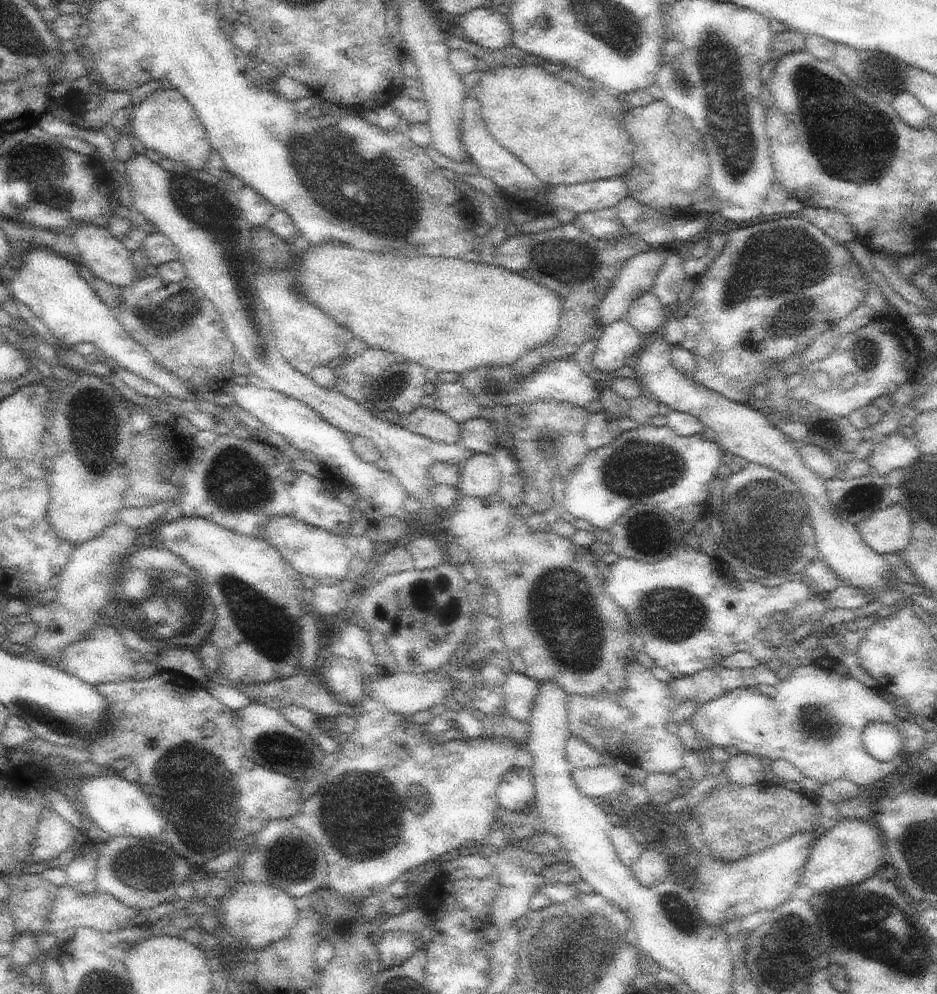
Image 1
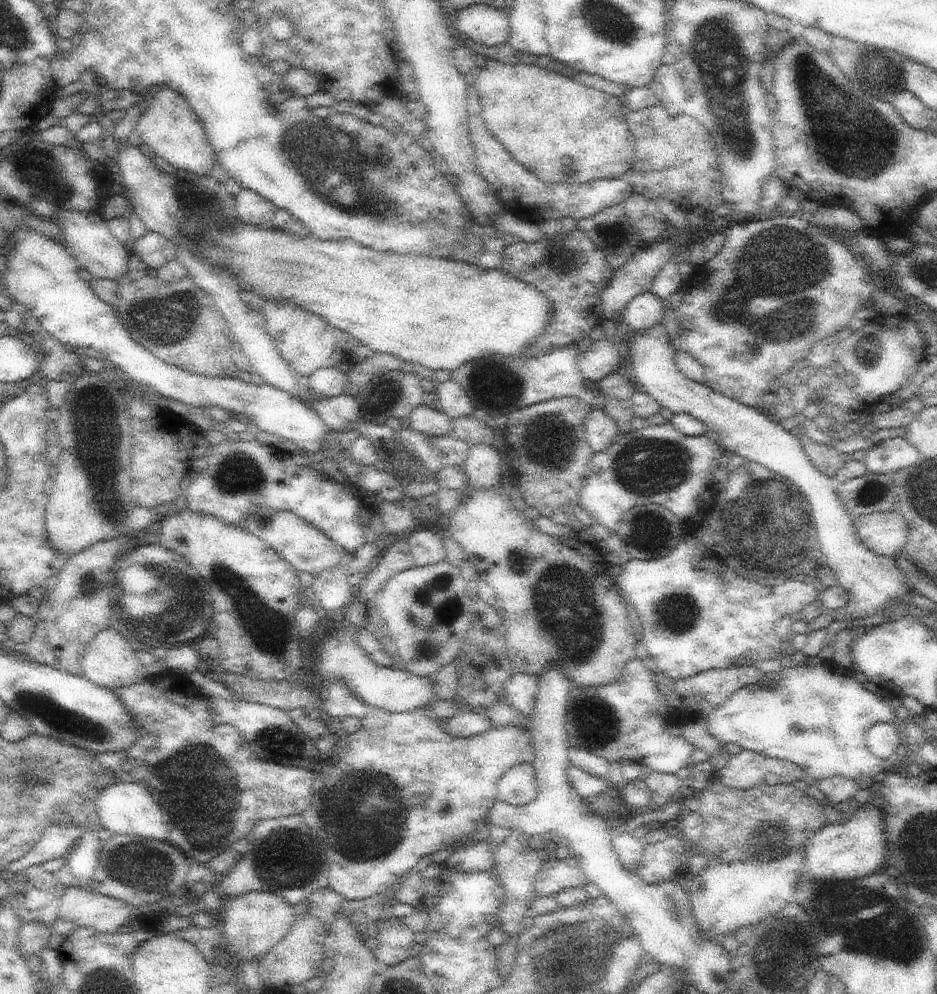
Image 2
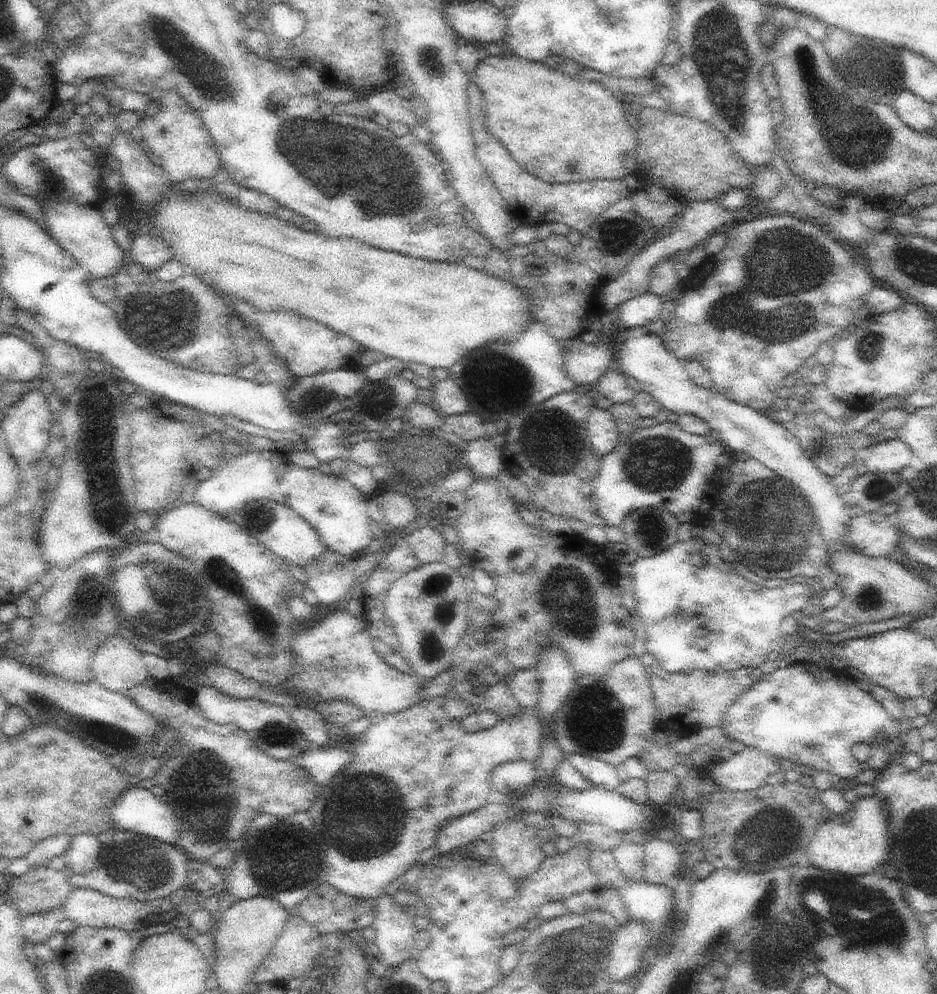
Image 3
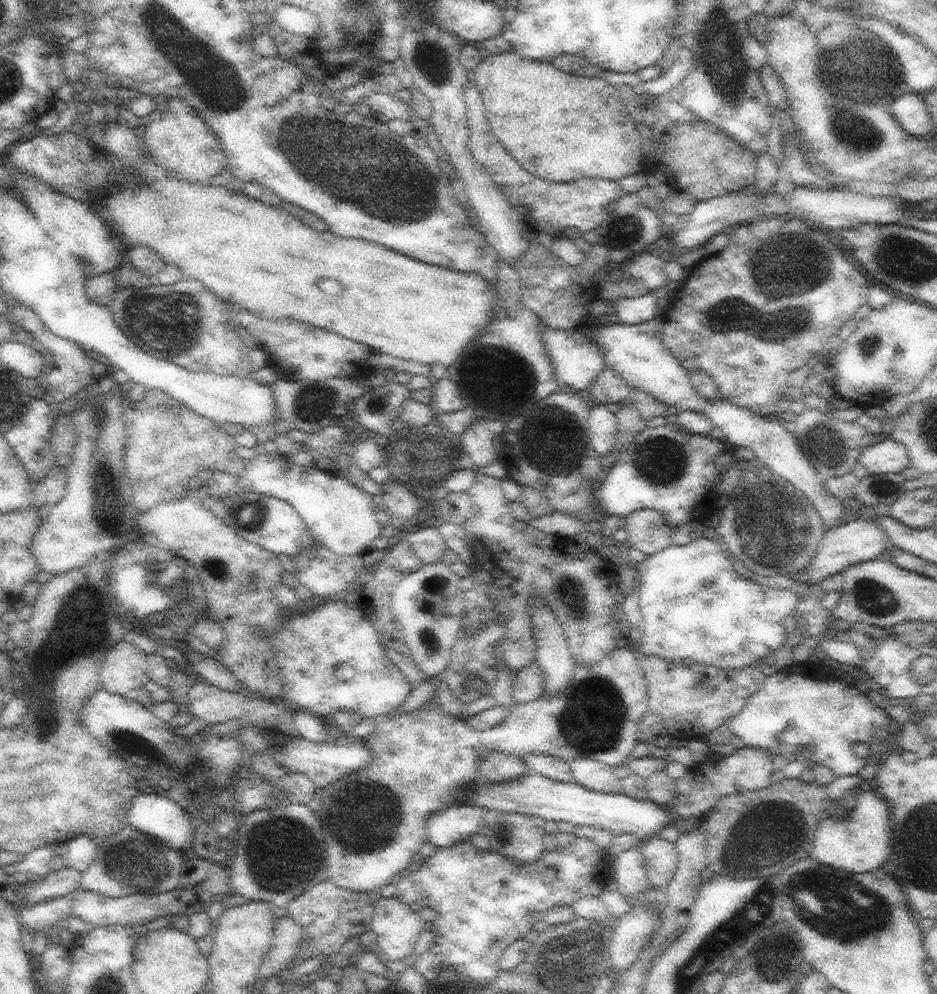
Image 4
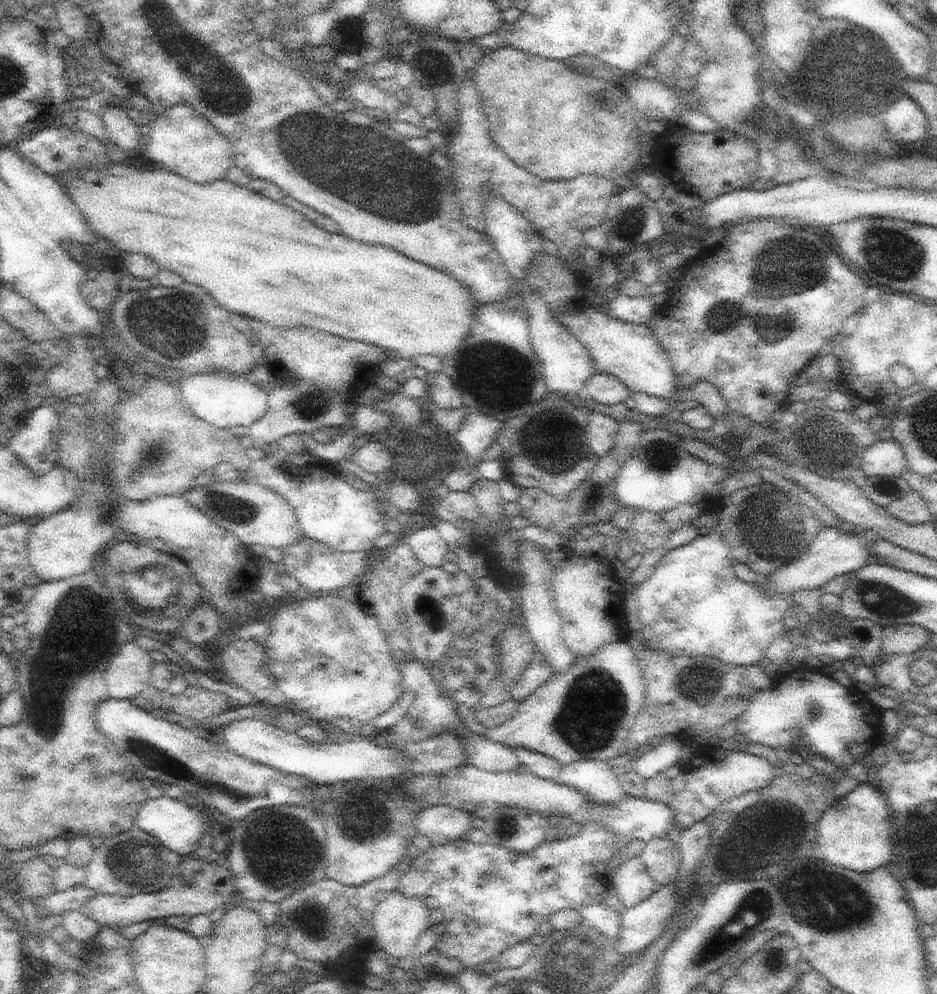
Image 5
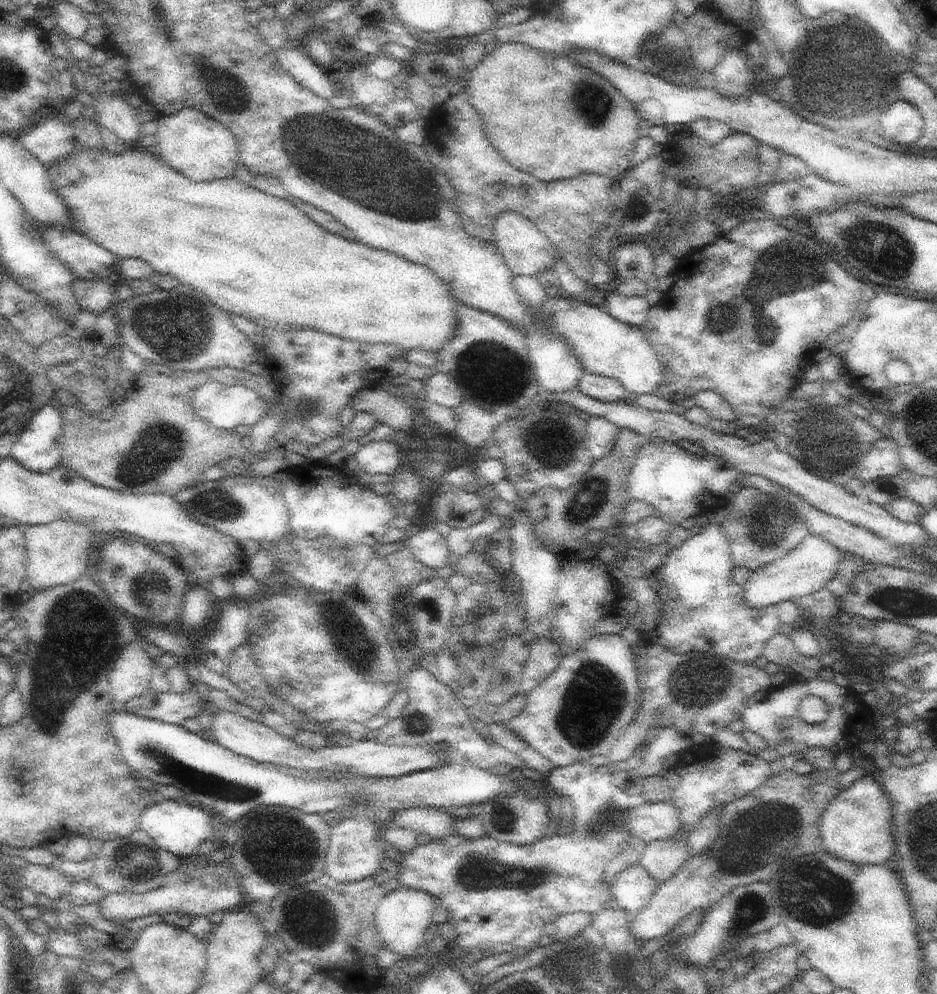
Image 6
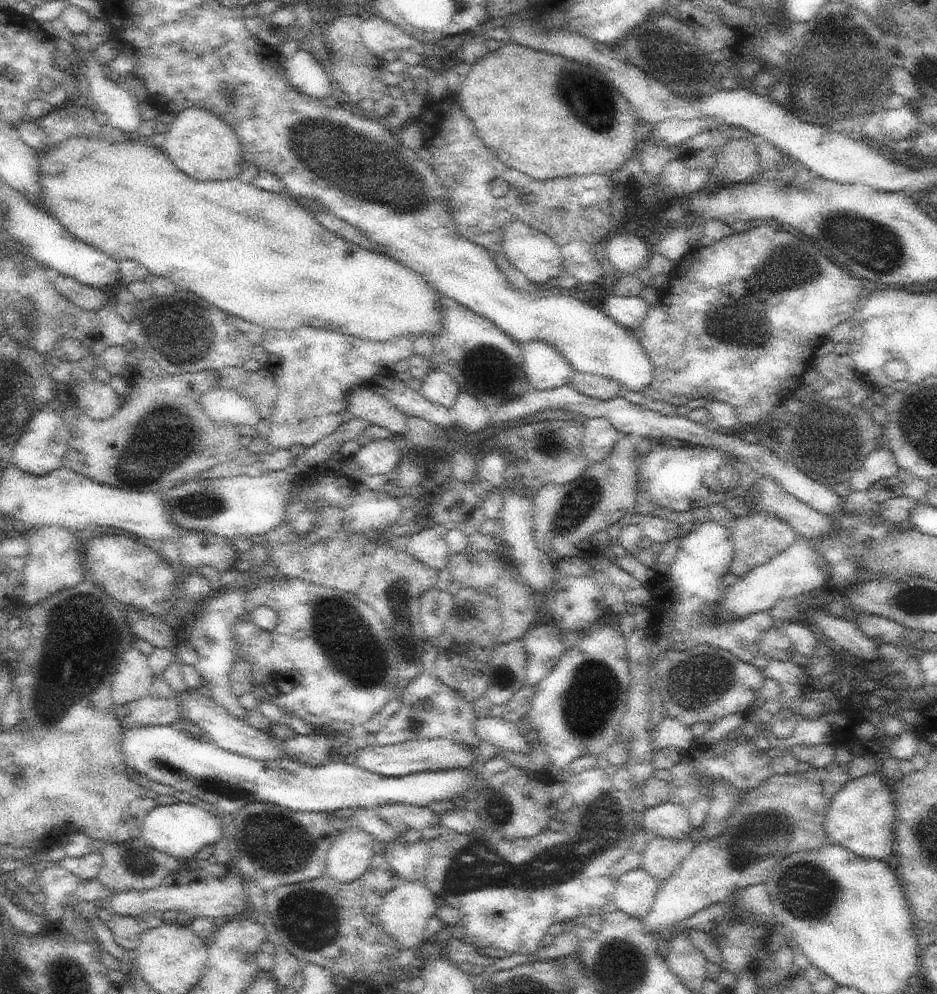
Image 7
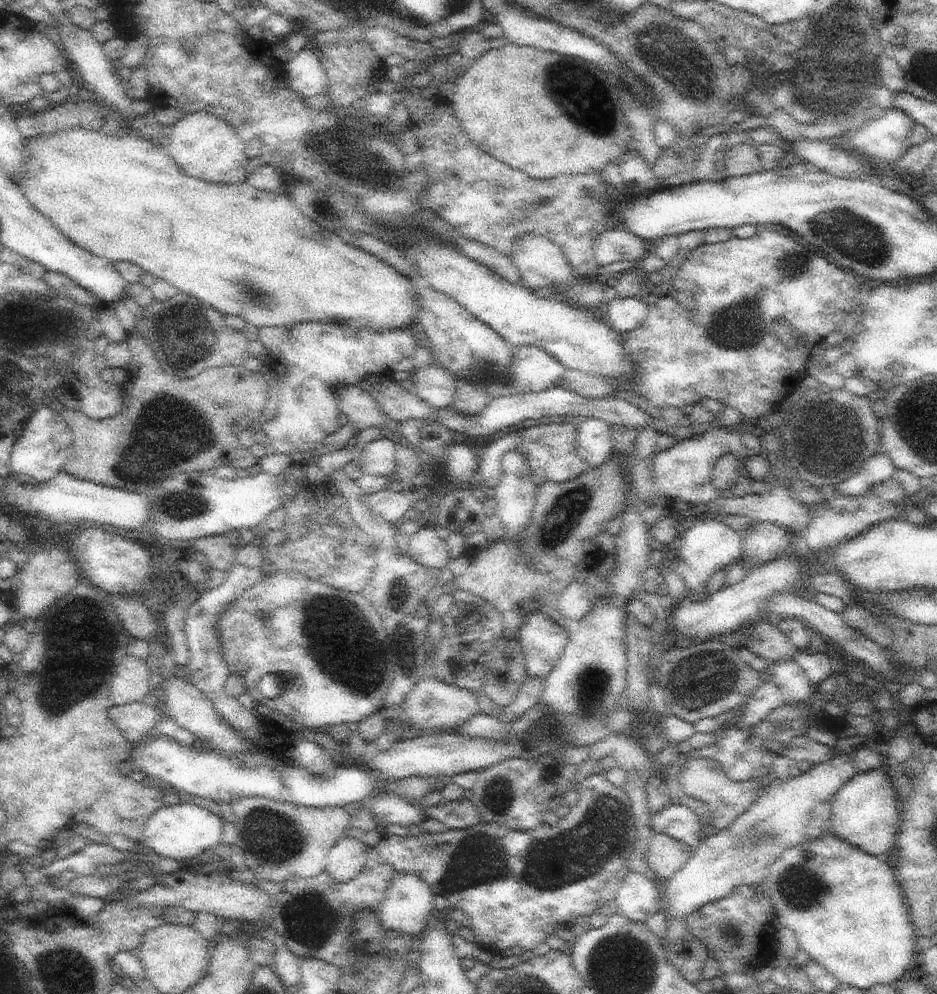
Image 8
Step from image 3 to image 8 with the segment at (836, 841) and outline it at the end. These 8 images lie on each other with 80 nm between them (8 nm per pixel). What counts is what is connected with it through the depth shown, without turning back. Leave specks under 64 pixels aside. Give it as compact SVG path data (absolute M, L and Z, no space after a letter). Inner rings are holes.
M881 767L854 776L836 794L832 804L831 831L854 848L860 848L872 856L888 854L897 847L900 827L900 796L885 768Z

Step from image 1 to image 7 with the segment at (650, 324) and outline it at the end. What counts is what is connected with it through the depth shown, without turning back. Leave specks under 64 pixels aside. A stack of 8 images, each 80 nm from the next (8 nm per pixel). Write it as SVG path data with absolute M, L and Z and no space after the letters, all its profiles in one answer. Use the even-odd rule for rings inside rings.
M611 292L606 294L604 311L620 326L633 331L646 320L649 304L641 297L621 297Z

